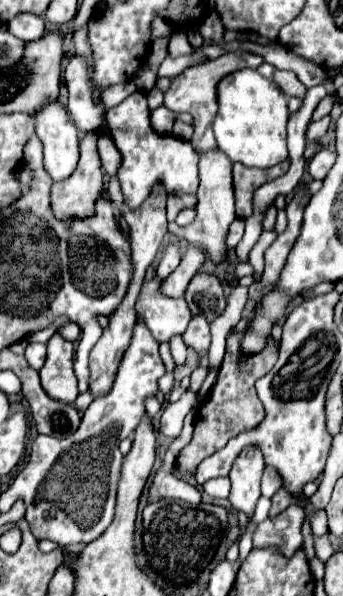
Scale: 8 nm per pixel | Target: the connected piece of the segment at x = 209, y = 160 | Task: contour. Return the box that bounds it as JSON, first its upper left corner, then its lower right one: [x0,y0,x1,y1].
[169,150,235,266]

